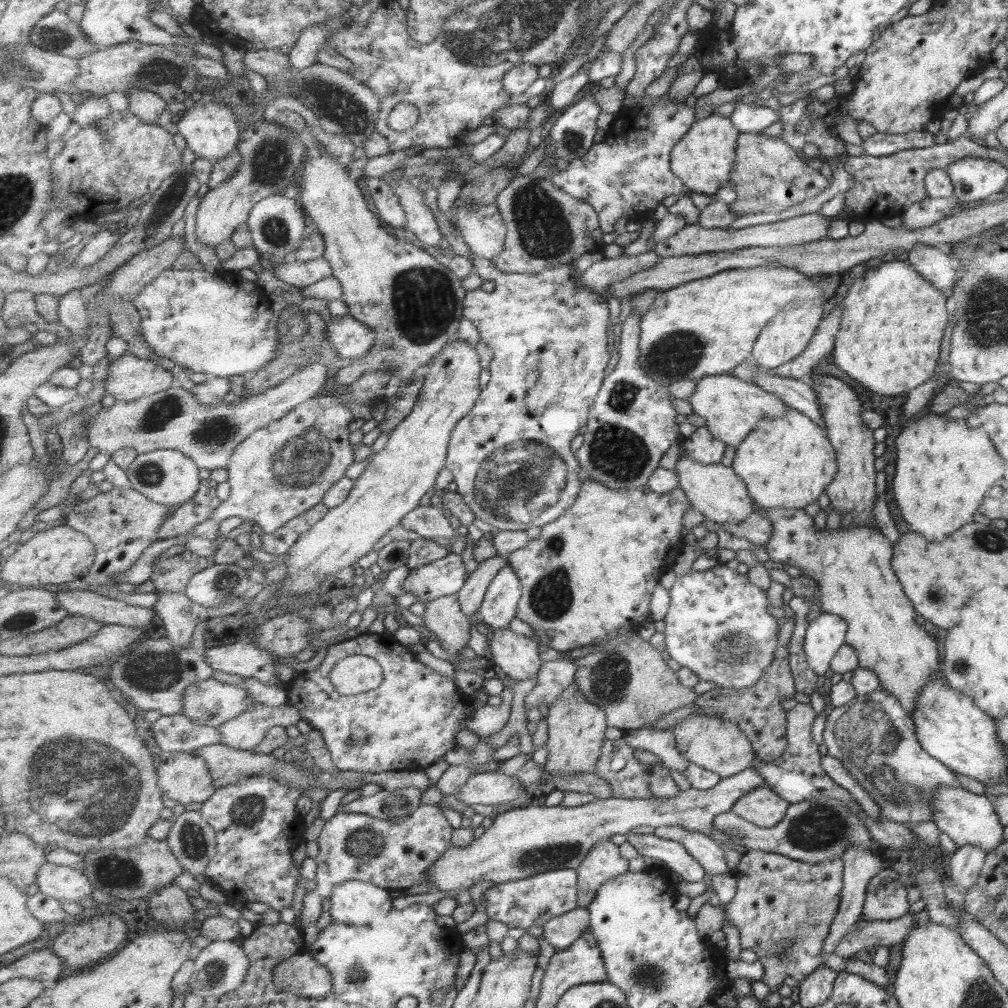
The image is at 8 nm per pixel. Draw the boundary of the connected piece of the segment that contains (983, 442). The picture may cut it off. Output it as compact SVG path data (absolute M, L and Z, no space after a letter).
M927 413L909 426L905 426L894 440L896 465L891 480L891 492L895 506L901 510L903 520L913 532L925 536L925 540L941 542L949 532L955 532L959 526L971 522L971 514L977 512L977 506L985 492L1003 476L1003 464L992 442L983 432L977 432L965 426L961 420L955 422L937 413Z

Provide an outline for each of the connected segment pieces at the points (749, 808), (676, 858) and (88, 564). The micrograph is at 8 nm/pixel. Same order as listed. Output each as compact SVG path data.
M757 787L740 796L732 804L731 810L751 824L761 828L771 828L782 819L788 802L768 787Z
M652 834L627 835L627 840L635 846L642 856L658 860L660 867L680 874L687 882L701 882L705 872L701 863L689 854L684 844L667 840Z
M69 523L39 531L3 563L3 583L22 587L62 586L73 580L84 579L94 565L96 545L84 533L73 528Z

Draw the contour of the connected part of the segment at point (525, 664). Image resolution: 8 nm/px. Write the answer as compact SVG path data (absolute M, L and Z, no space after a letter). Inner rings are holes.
M493 630L490 649L494 663L516 681L538 678L544 662L539 658L539 644L534 638L520 636L513 630Z

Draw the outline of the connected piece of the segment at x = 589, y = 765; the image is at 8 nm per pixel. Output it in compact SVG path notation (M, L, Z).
M573 683L565 690L565 694L561 694L559 700L551 706L545 720L548 725L548 740L545 744L548 749L546 771L563 780L569 780L569 776L573 774L596 773L599 760L601 760L605 730L608 726L608 718L604 710L591 704Z

